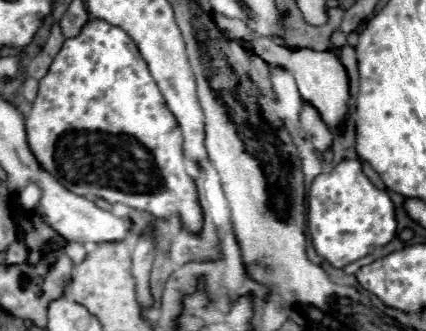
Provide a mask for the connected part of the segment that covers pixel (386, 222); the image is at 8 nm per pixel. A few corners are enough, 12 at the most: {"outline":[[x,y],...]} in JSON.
{"outline":[[342,160],[312,182],[308,230],[334,268],[396,236],[390,196]]}

